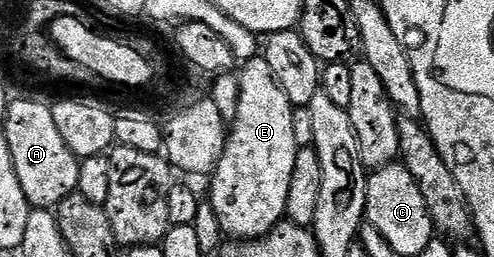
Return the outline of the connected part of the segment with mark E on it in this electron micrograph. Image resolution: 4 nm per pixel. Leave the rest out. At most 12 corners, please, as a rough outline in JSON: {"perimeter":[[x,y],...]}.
{"perimeter":[[257,54],[210,203],[221,229],[259,240],[286,216],[294,106]]}

